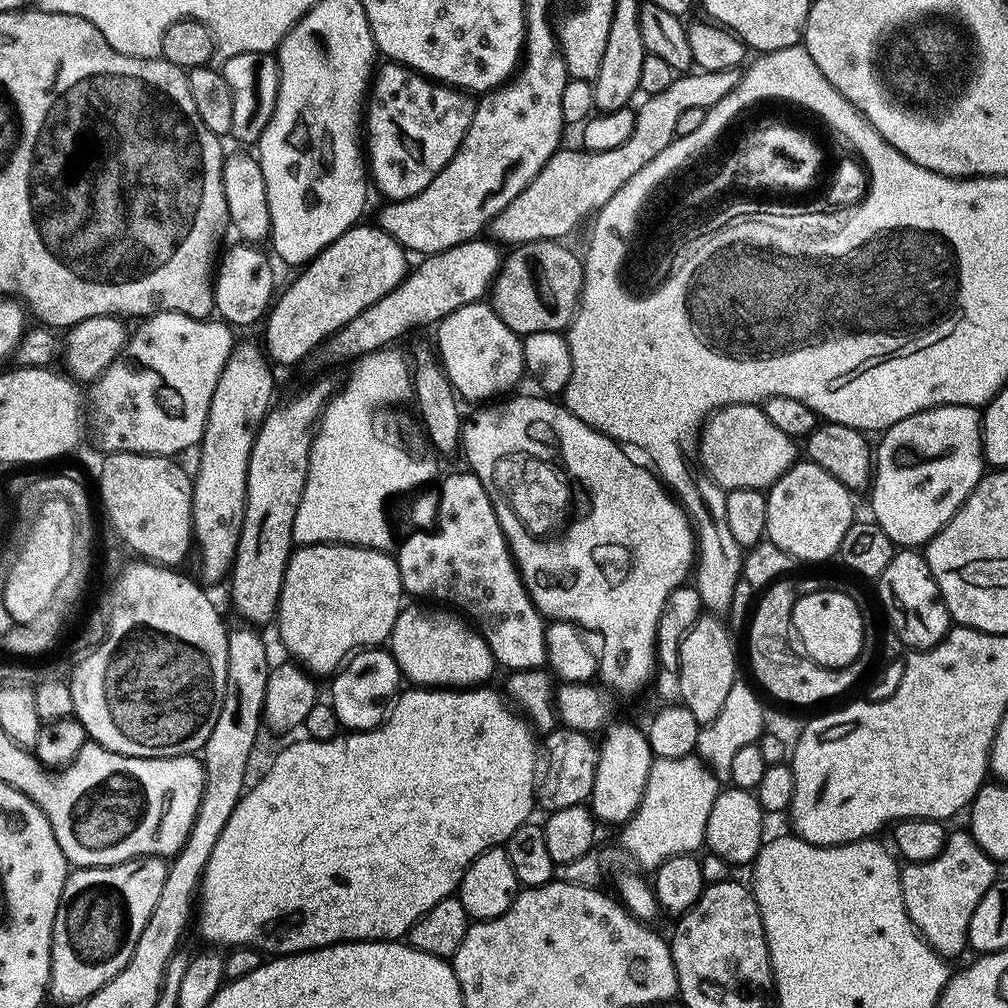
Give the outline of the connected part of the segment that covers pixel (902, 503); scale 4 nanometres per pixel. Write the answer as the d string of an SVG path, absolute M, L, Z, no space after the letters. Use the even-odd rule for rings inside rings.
M931 408L898 422L879 437L880 448L875 449L871 519L904 550L923 549L958 514L970 494L986 475L984 456L984 426L982 416L974 408Z

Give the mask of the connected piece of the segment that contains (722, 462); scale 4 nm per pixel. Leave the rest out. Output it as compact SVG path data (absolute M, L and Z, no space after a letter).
M734 404L729 408L721 408L713 412L704 425L698 445L698 460L708 477L727 493L733 491L764 492L773 488L788 471L795 468L798 463L796 457L797 441L778 430L770 418L767 417L763 407L754 404Z

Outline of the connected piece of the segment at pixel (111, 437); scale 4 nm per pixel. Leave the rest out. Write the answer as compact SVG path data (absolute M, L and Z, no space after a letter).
M157 312L155 316L147 317L140 329L135 329L124 347L124 352L111 366L102 373L100 379L95 381L90 388L90 412L94 414L94 424L96 426L96 440L100 443L100 448L104 454L113 452L129 452L130 454L142 454L143 456L166 456L169 458L180 458L183 452L199 449L204 442L206 426L210 418L210 402L214 402L214 390L218 390L218 382L222 378L222 370L232 357L234 339L232 340L233 329L227 323L221 322L216 318L206 320L195 320L186 314L177 312Z

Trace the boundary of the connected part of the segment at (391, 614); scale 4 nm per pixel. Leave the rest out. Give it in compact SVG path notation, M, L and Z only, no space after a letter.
M309 544L300 546L293 551L292 560L288 564L286 570L286 582L282 590L282 598L280 599L280 610L278 613L278 625L280 624L280 640L284 643L284 648L289 652L293 661L299 662L313 677L328 676L335 677L340 671L342 665L349 658L356 655L361 650L369 648L379 648L387 645L392 639L392 631L398 622L402 609L406 604L406 593L404 583L402 582L402 574L400 566L395 555L388 552L376 552L373 548L354 548L350 544Z

